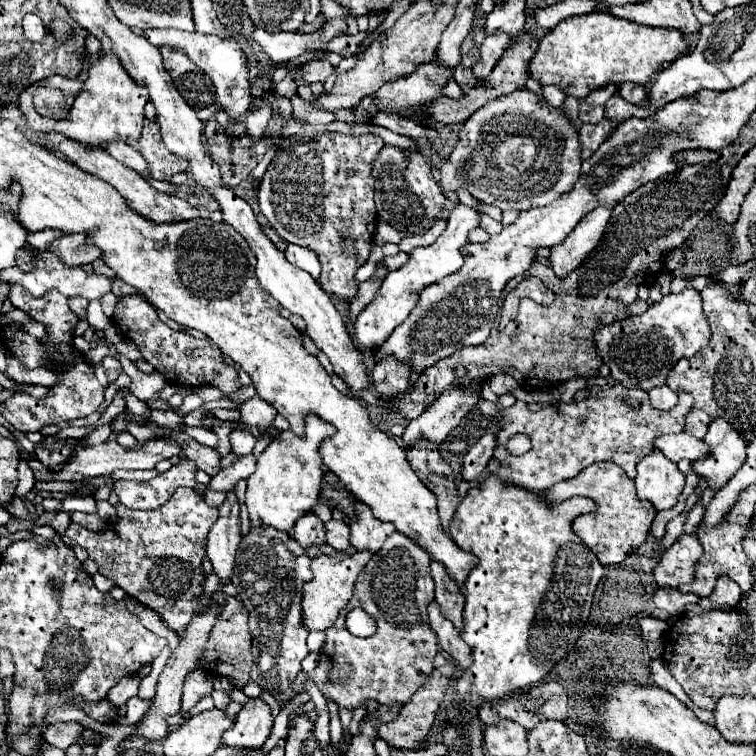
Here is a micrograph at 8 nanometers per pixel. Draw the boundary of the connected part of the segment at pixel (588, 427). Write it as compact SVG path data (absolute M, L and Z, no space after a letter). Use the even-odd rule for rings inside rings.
M623 384L615 386L587 386L589 398L575 400L565 406L555 402L539 412L529 412L527 404L517 400L511 408L499 410L499 432L493 458L501 462L495 472L501 480L523 486L527 490L549 490L561 480L575 478L583 468L595 462L615 462L619 464L629 478L635 476L635 466L641 456L647 456L653 450L655 438L663 434L677 434L685 426L685 416L693 406L693 396L689 392L679 392L679 402L675 408L661 412L649 404L649 396L641 388L625 388ZM633 396L641 402L639 410L631 410L621 398ZM513 434L525 434L531 440L531 450L523 456L511 456L505 450L507 440Z

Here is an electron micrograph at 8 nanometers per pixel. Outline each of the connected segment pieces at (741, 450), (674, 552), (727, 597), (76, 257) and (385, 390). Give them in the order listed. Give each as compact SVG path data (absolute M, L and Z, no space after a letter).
M721 416L709 424L709 432L703 440L709 444L711 454L705 460L693 462L693 468L699 476L709 478L709 488L719 492L745 462L747 442Z
M681 534L679 540L661 556L655 566L655 582L659 588L679 590L681 584L693 584L695 566L701 556L701 544L695 534Z
M721 576L713 594L707 598L699 600L699 606L707 612L707 610L735 610L737 604L741 602L741 588L737 582L729 580L727 576Z
M73 234L73 236L63 236L63 240L55 240L49 248L49 252L57 254L67 266L83 266L91 264L101 256L101 248L85 244L85 234Z
M389 356L389 360L383 360L381 368L373 368L371 378L373 378L375 390L381 396L405 392L411 386L409 384L409 364L393 360L393 356Z

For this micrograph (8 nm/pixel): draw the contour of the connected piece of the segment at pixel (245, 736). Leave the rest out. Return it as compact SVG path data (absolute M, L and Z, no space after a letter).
M261 698L249 700L237 714L235 724L223 734L225 746L261 748L273 730L273 714Z

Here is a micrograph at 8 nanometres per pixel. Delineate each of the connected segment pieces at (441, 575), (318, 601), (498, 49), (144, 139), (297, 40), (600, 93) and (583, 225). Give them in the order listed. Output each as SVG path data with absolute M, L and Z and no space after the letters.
M431 562L431 576L435 580L435 602L439 604L443 616L451 620L459 632L463 632L463 592L459 592L459 586L437 562Z
M355 552L355 554L333 554L333 556L317 556L311 562L311 572L313 580L305 584L303 588L303 620L305 628L309 632L319 632L331 628L331 624L337 620L339 610L349 602L353 596L353 586L359 576L359 572L365 568L365 564L371 560L373 552Z
M493 32L489 34L481 48L479 48L479 60L473 64L473 76L477 80L483 80L491 74L493 66L499 62L499 58L503 56L503 52L507 50L507 44L511 42L511 34L505 34L505 32Z
M145 120L141 138L135 142L137 152L145 158L147 170L155 180L167 180L177 172L185 172L189 162L185 158L169 152L161 140L157 120Z
M327 20L325 26L311 34L299 34L299 32L267 32L257 28L253 32L253 40L271 56L273 62L289 62L295 56L301 56L305 52L313 52L325 44L329 44L335 36L341 36L341 30L345 30L343 20Z
M605 86L597 88L597 92L591 92L585 100L579 100L579 120L583 124L597 124L605 116L605 100L617 94L617 86Z
M597 208L585 216L577 228L567 236L565 242L551 248L551 268L557 278L565 278L569 272L573 272L585 256L599 244L605 224L609 222L611 208Z

